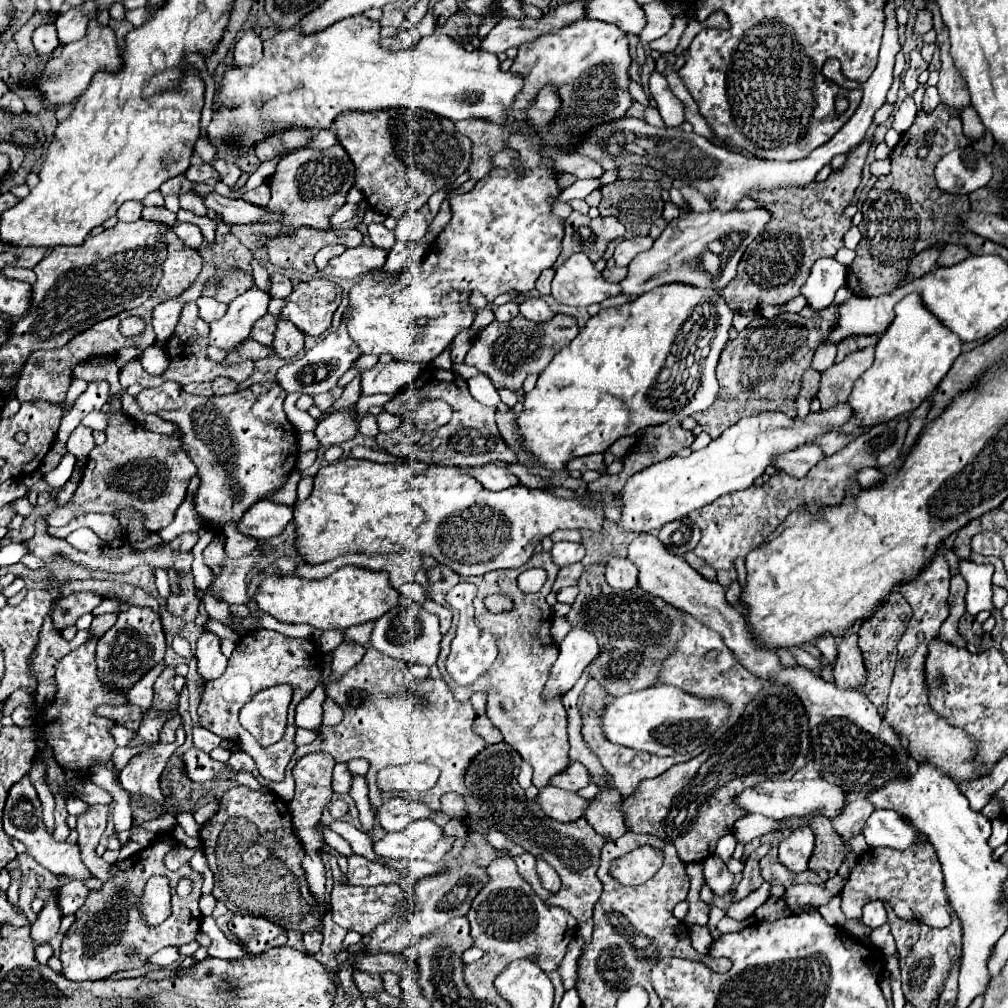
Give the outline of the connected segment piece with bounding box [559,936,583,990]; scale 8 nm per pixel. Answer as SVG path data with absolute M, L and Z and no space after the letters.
M577 936L569 942L567 946L567 952L559 964L559 974L563 978L563 986L565 990L571 990L575 988L575 978L577 978L577 956L579 956L579 950L583 946L583 938Z

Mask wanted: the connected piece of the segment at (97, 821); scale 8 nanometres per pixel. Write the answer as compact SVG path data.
M93 806L89 808L83 816L77 818L77 834L79 834L79 850L81 850L81 860L89 868L91 874L95 874L99 880L107 880L109 864L103 862L95 854L95 846L99 844L99 838L105 832L107 826L107 812L109 806Z

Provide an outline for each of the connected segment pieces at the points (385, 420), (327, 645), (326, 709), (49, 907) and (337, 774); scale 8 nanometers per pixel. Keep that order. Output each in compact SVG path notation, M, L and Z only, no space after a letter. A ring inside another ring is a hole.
M383 412L377 416L377 423L381 432L389 432L396 429L401 420L398 416Z
M328 630L322 633L318 640L319 650L323 653L329 653L335 650L344 640L343 631Z
M325 698L325 702L323 702L323 724L335 726L341 718L343 718L341 708L337 708L337 704L333 704L329 698Z
M51 894L49 902L37 914L37 920L31 924L33 946L51 942L51 938L59 932L59 922L61 922L61 912L57 912L57 904L53 904L53 894Z
M335 764L333 770L333 790L337 794L345 794L351 788L351 774L347 770L347 764Z

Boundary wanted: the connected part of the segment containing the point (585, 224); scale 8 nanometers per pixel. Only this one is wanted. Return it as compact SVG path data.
M571 212L571 216L563 220L563 228L563 250L557 264L561 264L561 260L569 258L573 252L585 252L591 262L597 262L603 256L607 244L625 234L625 226L617 218L591 218L579 212Z

